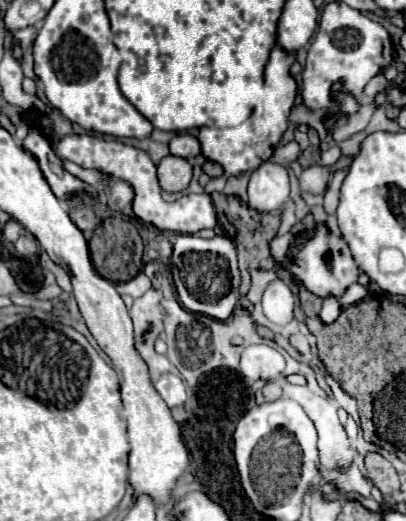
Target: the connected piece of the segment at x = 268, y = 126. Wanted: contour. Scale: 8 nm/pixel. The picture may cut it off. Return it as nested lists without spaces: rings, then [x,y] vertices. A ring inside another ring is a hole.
[[[275,45],[271,49],[271,59],[265,67],[265,85],[268,89],[268,98],[263,92],[257,93],[257,103],[255,111],[251,113],[249,121],[237,125],[237,127],[227,127],[227,129],[213,129],[213,127],[201,127],[199,129],[199,143],[201,143],[201,153],[209,159],[215,161],[223,167],[225,177],[241,177],[253,169],[257,169],[261,163],[269,161],[275,149],[279,147],[283,133],[287,131],[289,125],[289,113],[297,97],[297,81],[291,75],[291,65],[295,63],[297,53],[295,51],[285,51],[283,47]]]

